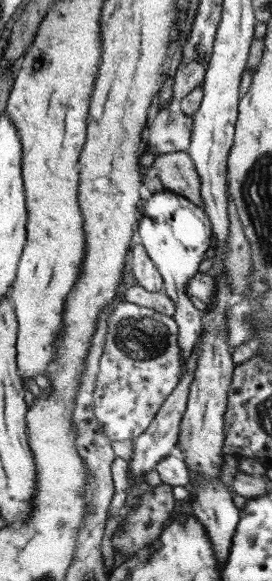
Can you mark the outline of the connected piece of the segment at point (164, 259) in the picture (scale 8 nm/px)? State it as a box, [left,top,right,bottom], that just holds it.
[135,190,213,372]

